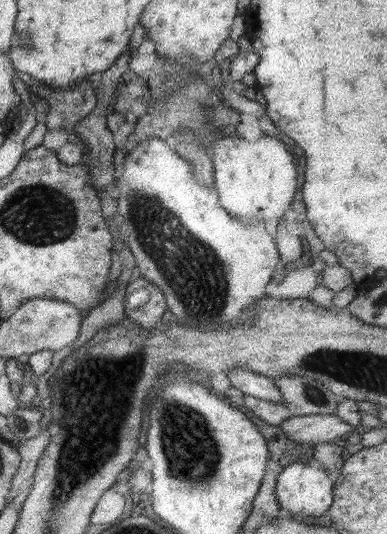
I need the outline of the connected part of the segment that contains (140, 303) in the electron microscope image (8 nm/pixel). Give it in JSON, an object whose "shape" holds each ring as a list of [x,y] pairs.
{"shape":[[[139,277],[128,284],[124,311],[131,321],[143,329],[157,327],[167,309],[163,292],[149,279]]]}

